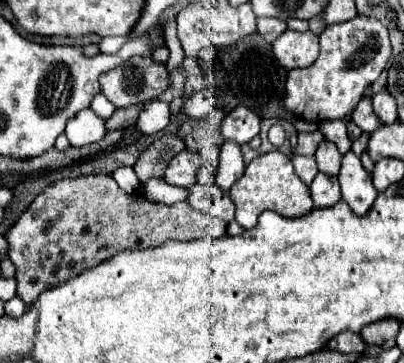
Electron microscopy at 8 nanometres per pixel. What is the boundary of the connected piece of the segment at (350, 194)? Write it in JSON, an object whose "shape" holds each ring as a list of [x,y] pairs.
{"shape":[[[353,151],[343,155],[343,165],[339,171],[339,185],[341,185],[343,201],[351,207],[355,215],[365,215],[371,209],[377,197],[377,191],[371,183],[371,173],[363,169],[359,157]]]}

